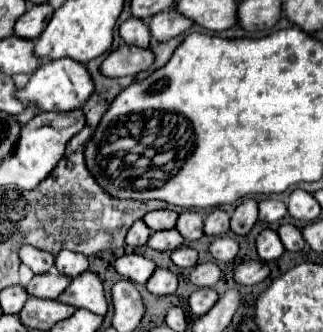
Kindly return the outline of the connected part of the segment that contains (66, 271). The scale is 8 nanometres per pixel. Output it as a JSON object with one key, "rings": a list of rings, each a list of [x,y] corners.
{"rings":[[[62,250],[58,256],[56,256],[56,264],[60,274],[68,276],[68,278],[76,278],[80,276],[82,272],[88,270],[88,260],[86,256],[80,256],[76,252],[70,252],[70,250]]]}

